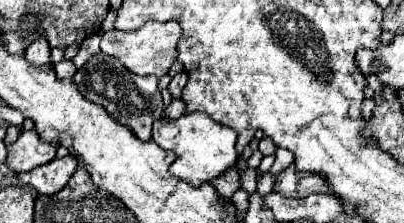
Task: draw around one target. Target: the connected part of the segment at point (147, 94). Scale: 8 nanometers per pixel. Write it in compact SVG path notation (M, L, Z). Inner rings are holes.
M103 52L93 54L87 60L87 64L77 70L73 82L83 92L83 96L107 108L107 112L117 116L121 124L127 124L141 140L151 138L151 124L157 120L157 116L165 114L161 94L157 90L157 82L159 82L157 76L147 76L147 78L137 76L129 72L115 56L107 56Z

